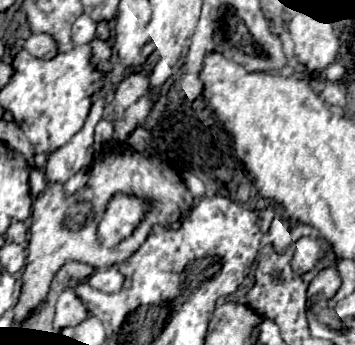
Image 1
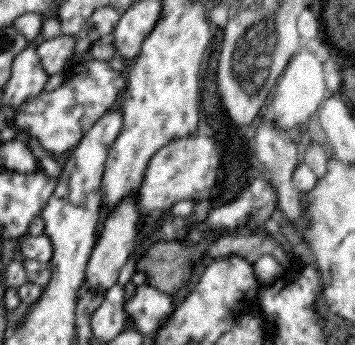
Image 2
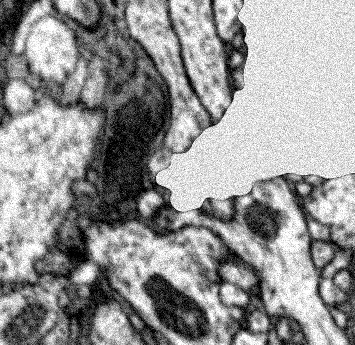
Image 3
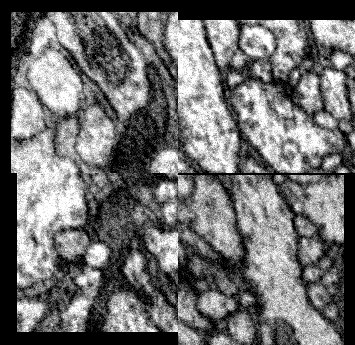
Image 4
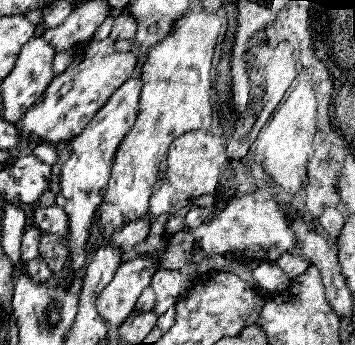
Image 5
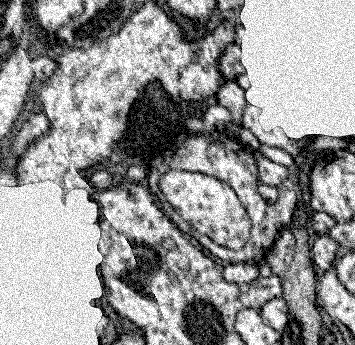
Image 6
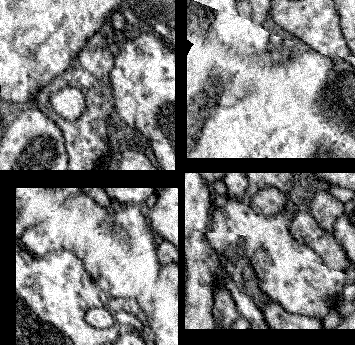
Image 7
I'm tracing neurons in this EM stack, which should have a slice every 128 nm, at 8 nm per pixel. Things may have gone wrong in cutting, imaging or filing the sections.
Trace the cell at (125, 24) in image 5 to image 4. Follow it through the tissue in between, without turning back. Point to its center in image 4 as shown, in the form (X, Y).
(261, 70)

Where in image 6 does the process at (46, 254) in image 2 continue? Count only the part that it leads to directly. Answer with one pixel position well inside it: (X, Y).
(324, 251)

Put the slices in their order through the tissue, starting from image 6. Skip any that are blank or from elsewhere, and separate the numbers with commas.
6, 1, 7, 3, 4, 2, 5

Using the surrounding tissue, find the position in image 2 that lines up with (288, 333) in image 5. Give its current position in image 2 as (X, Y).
(280, 324)

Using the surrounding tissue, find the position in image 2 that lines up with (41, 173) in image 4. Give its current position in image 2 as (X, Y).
(328, 190)

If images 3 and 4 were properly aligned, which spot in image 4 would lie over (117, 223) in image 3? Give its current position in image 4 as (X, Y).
(136, 202)

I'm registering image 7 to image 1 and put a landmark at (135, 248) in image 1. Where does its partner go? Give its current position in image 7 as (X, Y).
(79, 286)

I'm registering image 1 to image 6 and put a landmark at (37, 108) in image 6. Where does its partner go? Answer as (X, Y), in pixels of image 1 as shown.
(342, 102)

